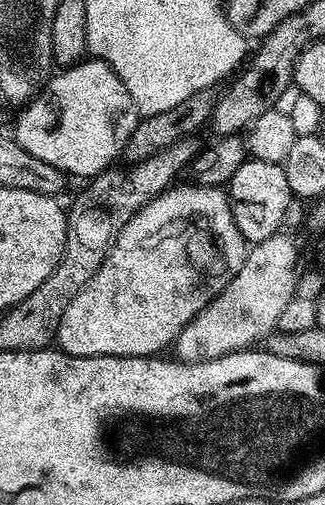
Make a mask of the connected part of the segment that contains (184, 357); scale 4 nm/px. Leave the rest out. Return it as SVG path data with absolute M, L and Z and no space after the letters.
M280 231L275 234L275 236L265 239L264 241L254 242L247 250L247 258L245 263L241 263L241 271L237 271L237 275L233 275L233 279L229 279L229 283L219 292L216 297L209 302L209 304L198 313L198 315L189 322L187 326L184 327L179 336L175 338L173 342L173 349L176 349L178 360L180 361L208 361L209 359L217 359L218 357L224 357L230 353L237 353L246 350L253 341L260 338L266 338L268 335L276 332L277 326L279 324L279 316L281 315L281 310L286 307L289 303L289 299L293 299L297 296L297 289L295 289L295 284L299 281L299 249L295 246L295 241L291 237L286 237L286 232Z

